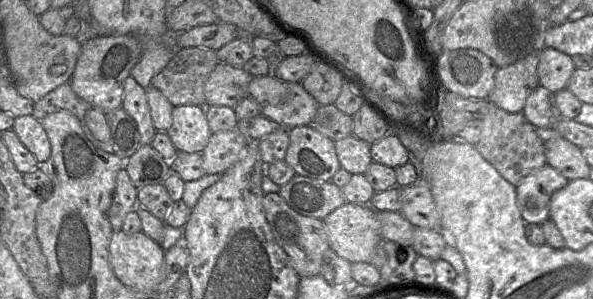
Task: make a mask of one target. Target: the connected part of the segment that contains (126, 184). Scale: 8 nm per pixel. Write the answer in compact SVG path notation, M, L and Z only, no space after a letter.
M126 169L119 170L116 177L116 187L108 219L114 232L121 231L126 215L136 209L138 189L133 185Z

